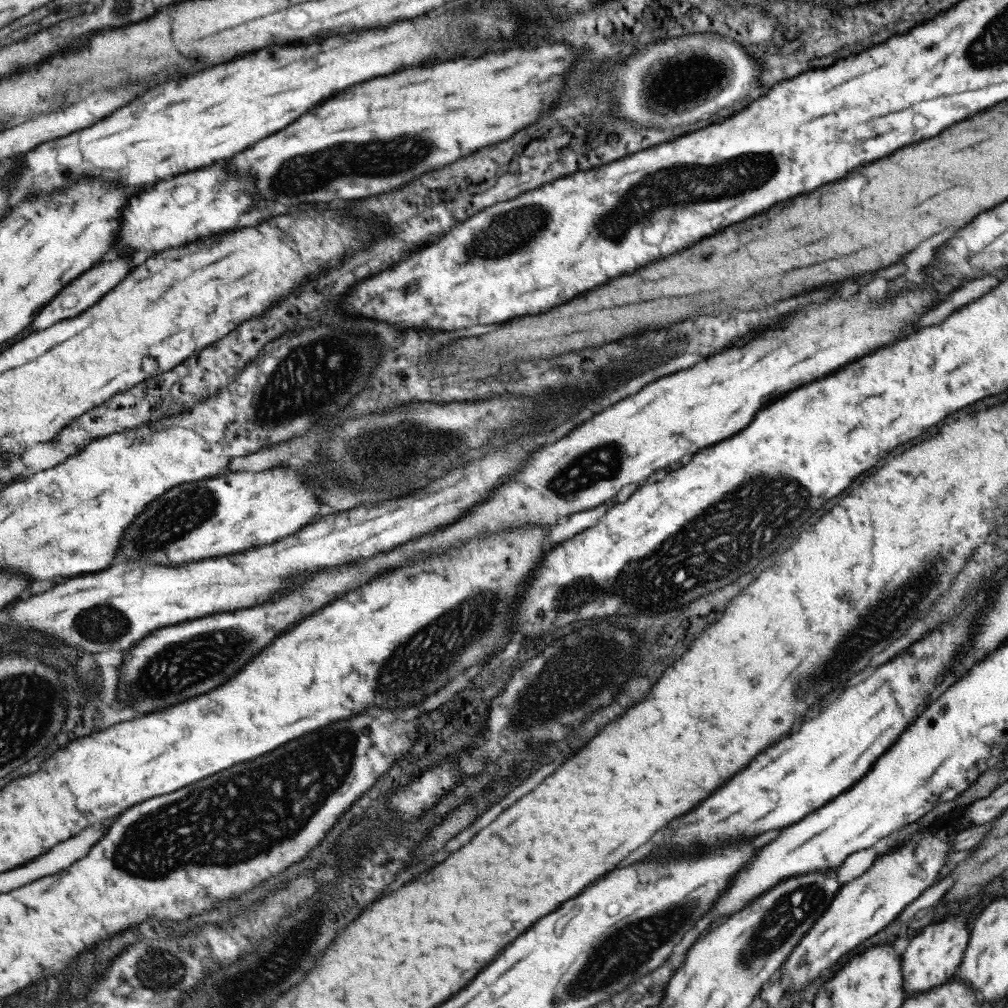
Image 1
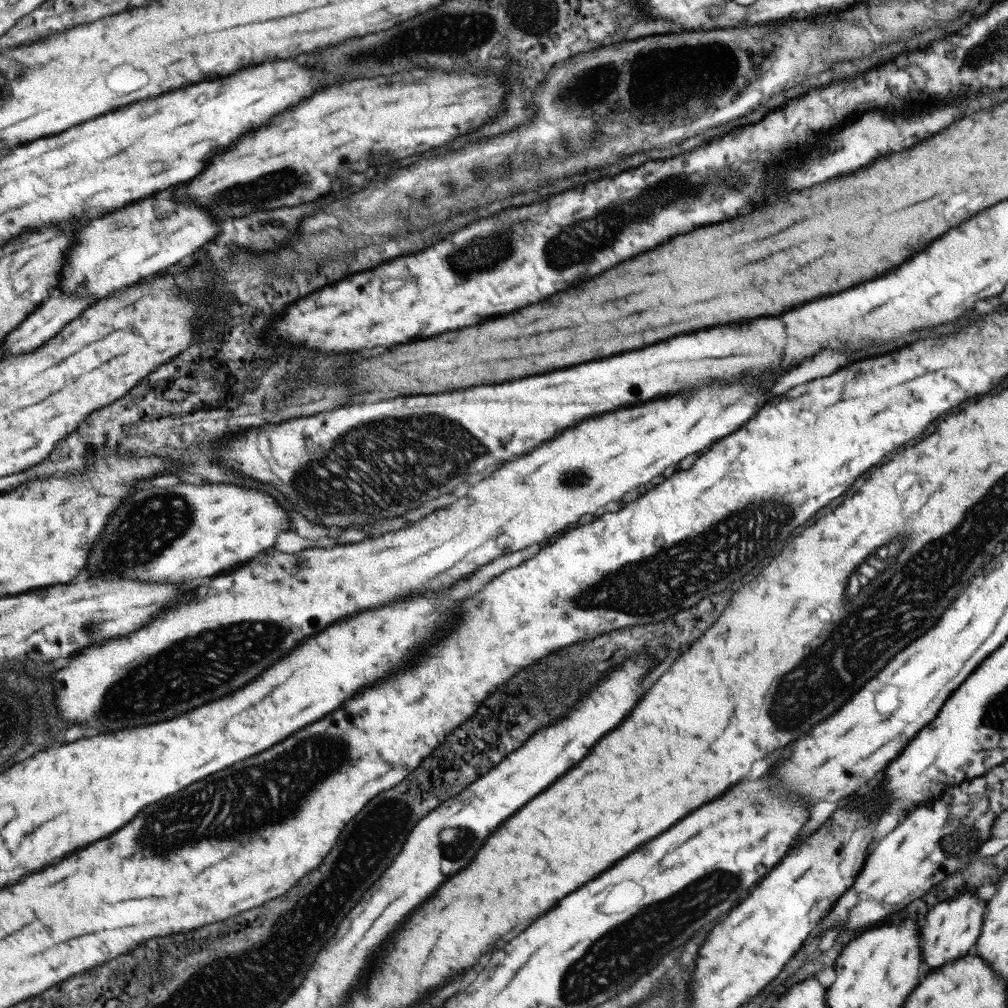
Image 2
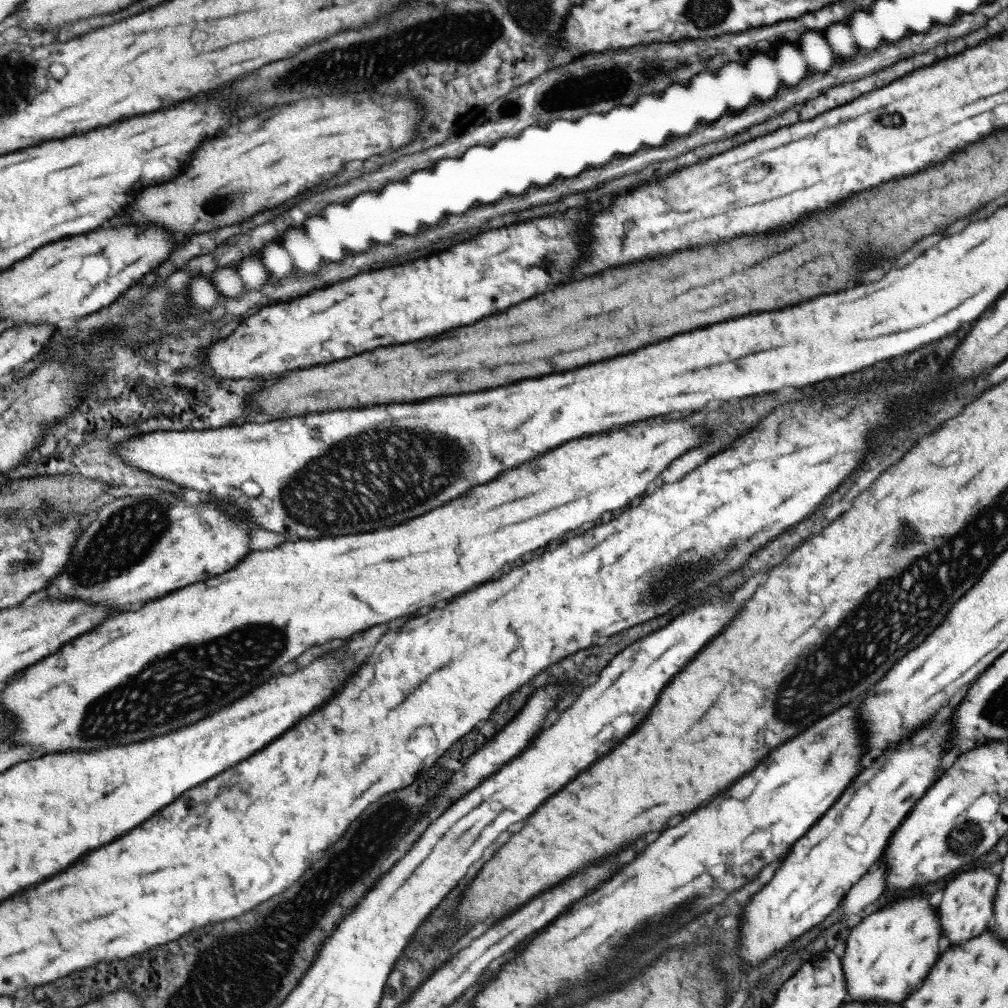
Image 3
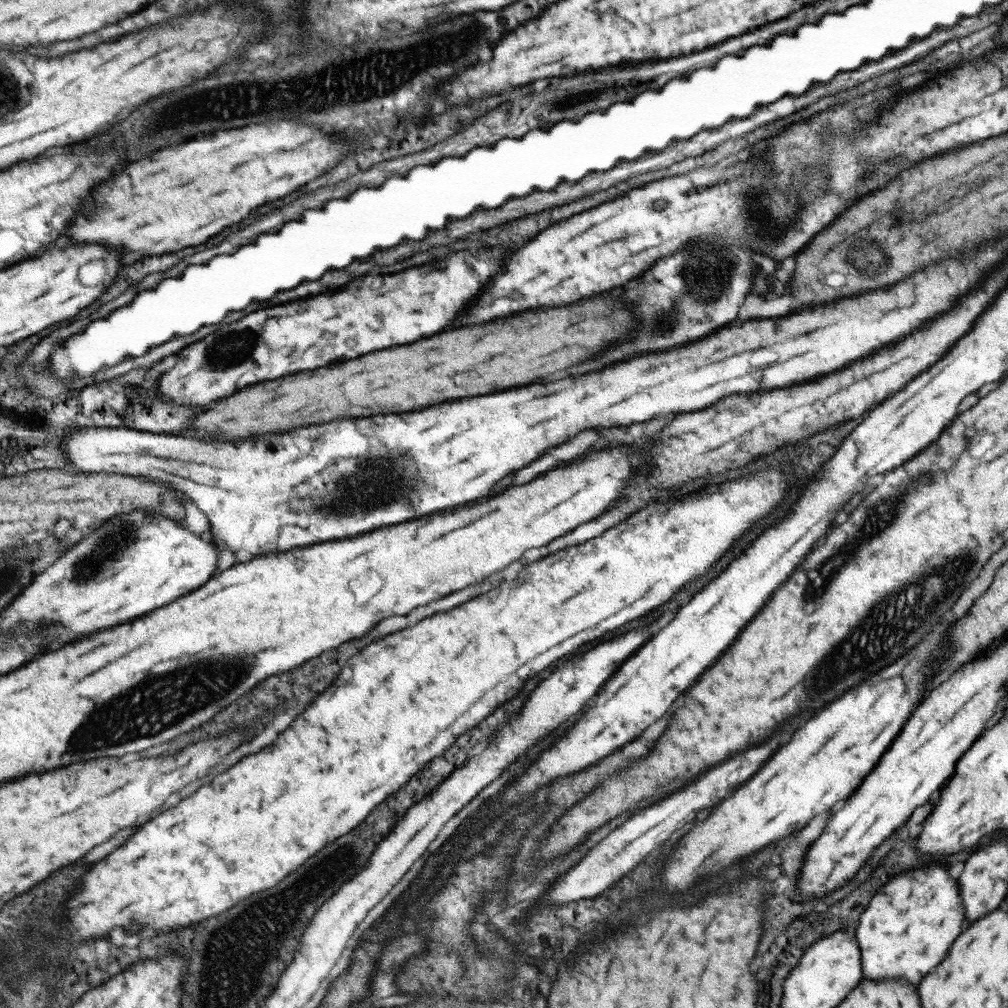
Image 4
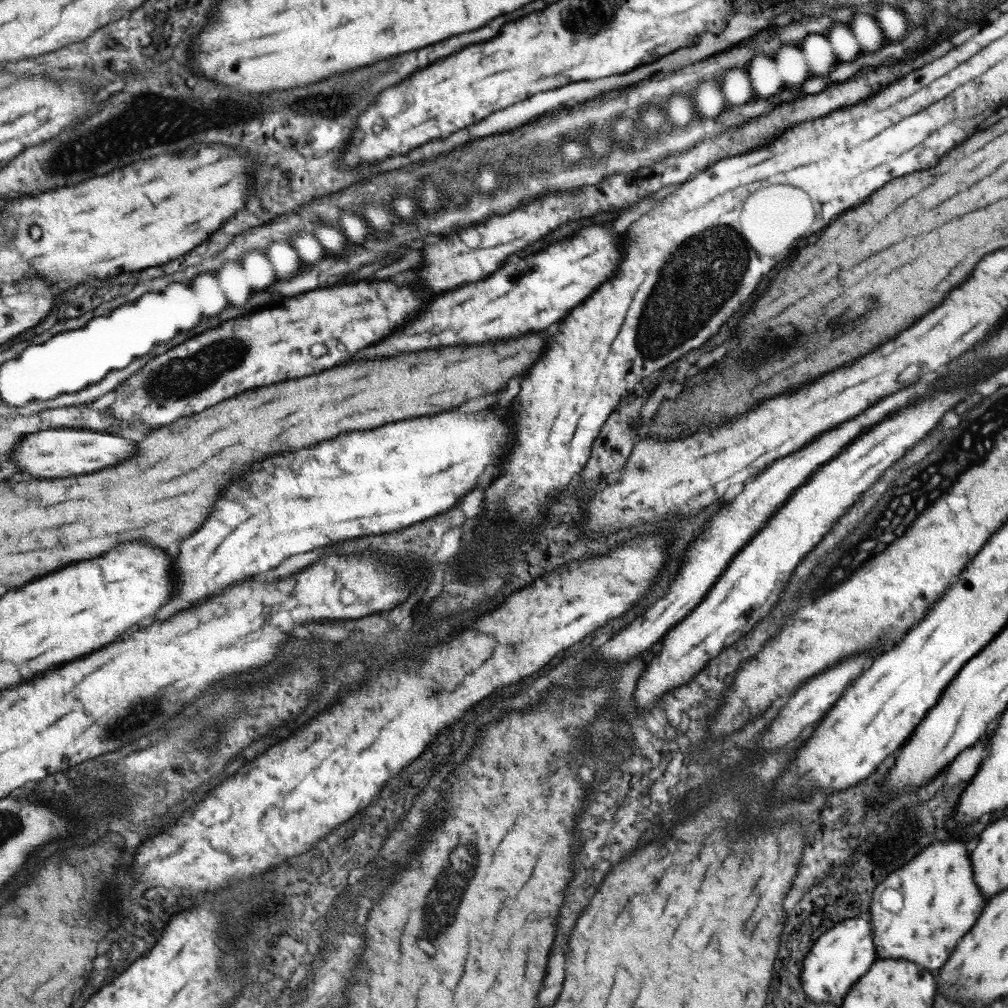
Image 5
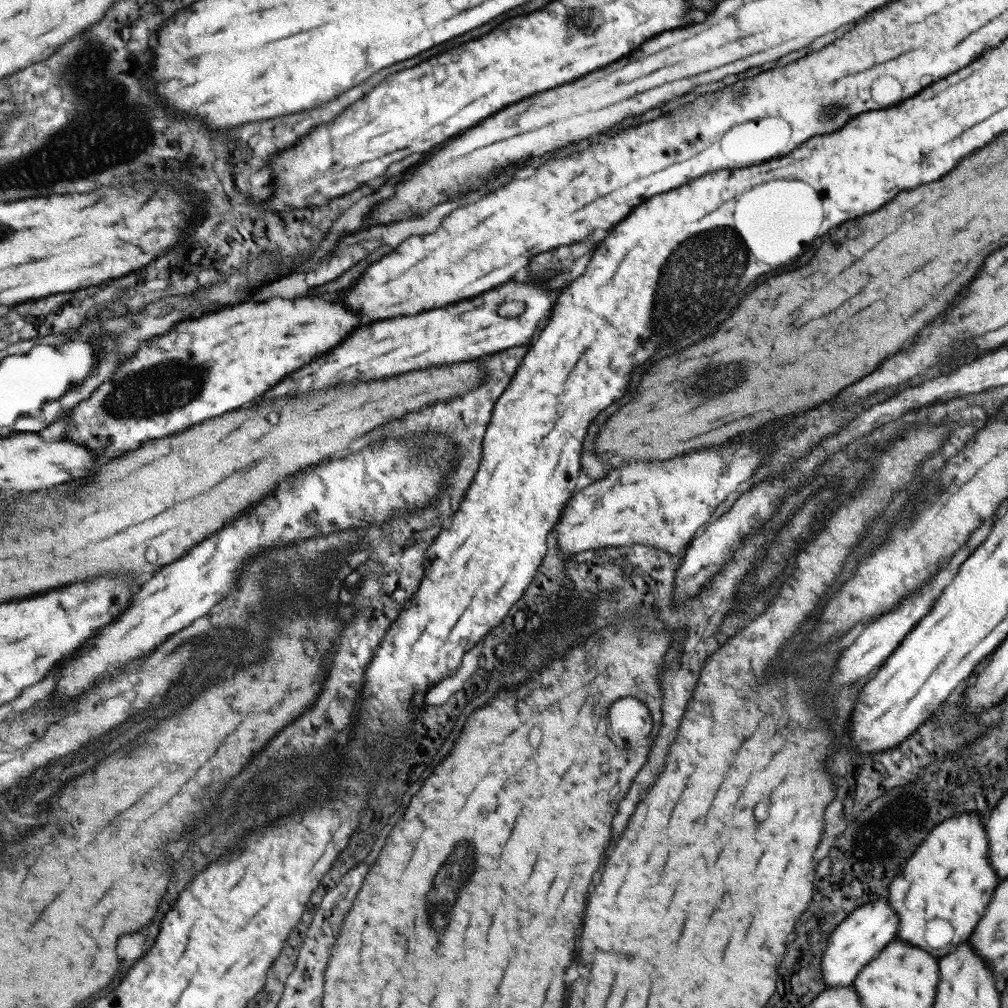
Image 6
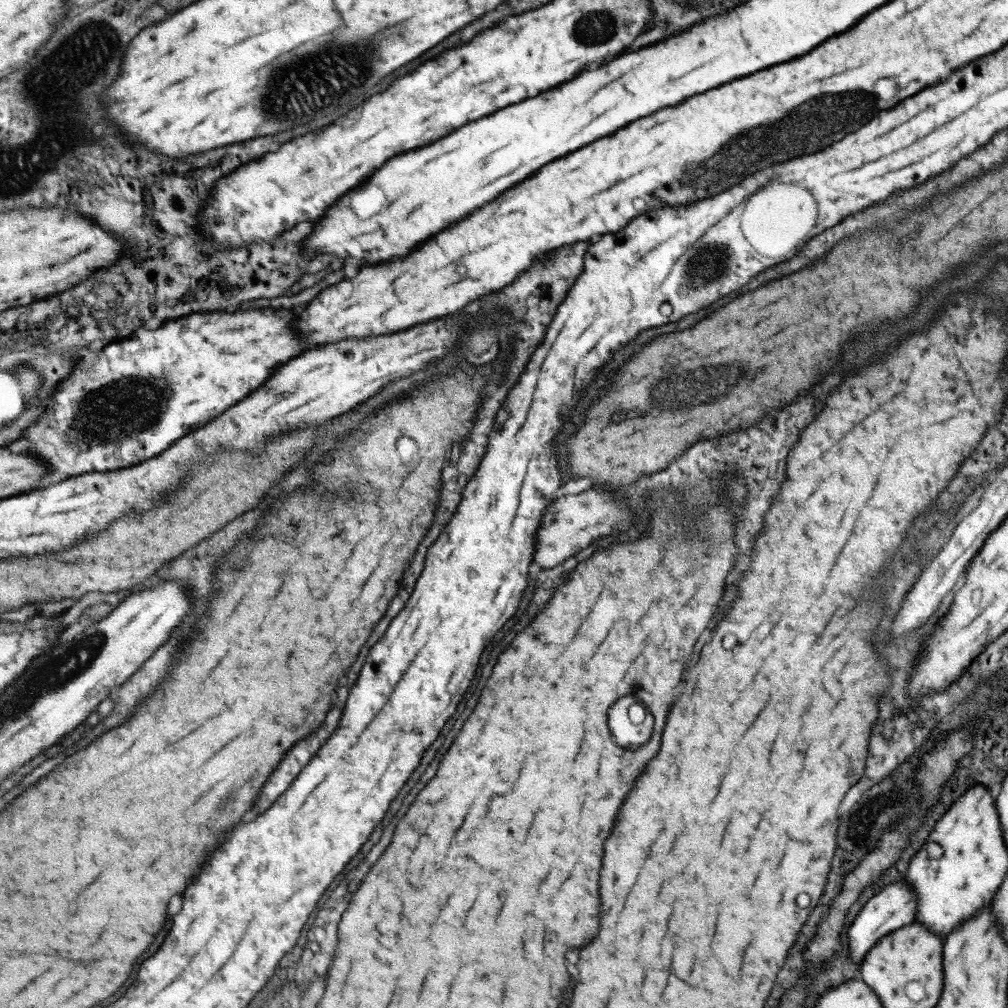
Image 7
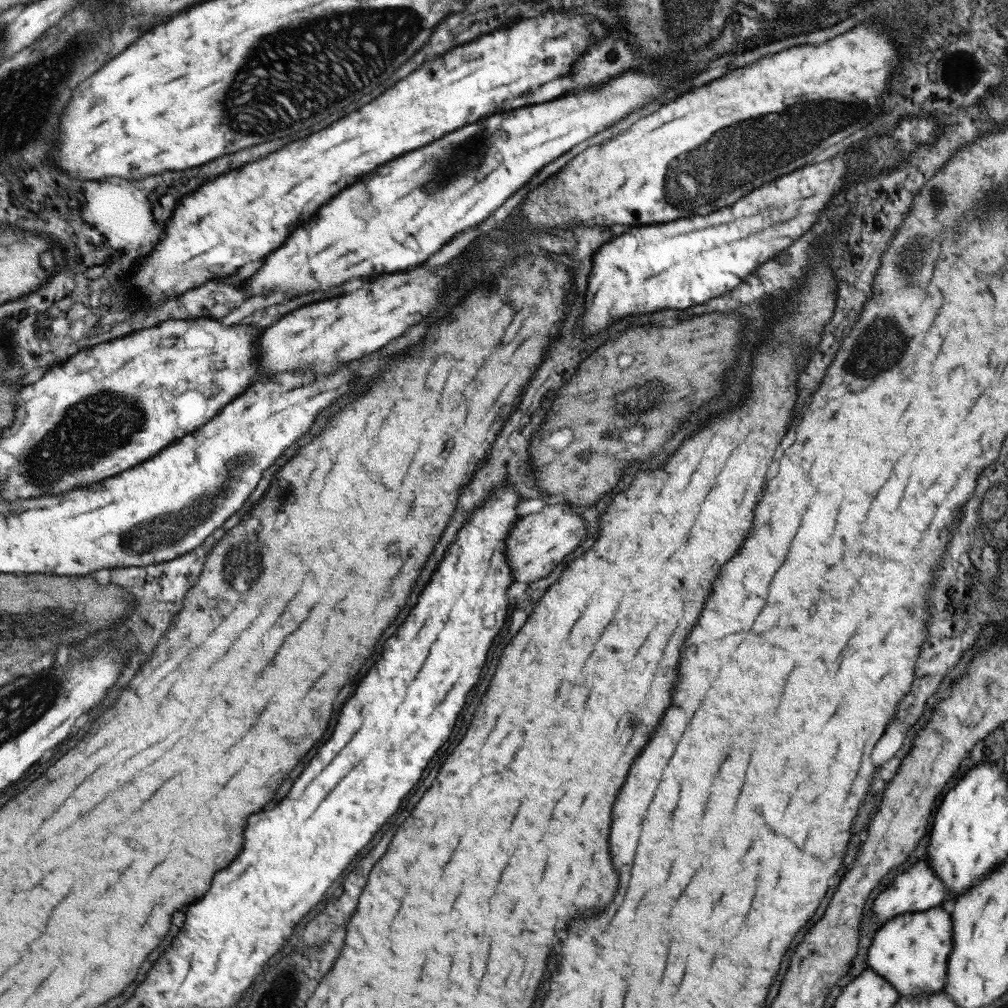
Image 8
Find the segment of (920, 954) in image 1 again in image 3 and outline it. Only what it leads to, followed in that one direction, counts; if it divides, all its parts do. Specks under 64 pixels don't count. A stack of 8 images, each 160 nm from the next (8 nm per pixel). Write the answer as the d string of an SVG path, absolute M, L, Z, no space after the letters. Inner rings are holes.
M975 867L971 870L961 871L951 882L947 882L936 911L942 926L942 936L947 938L949 944L962 943L989 928L992 923L993 901L997 885L997 868L987 867Z

